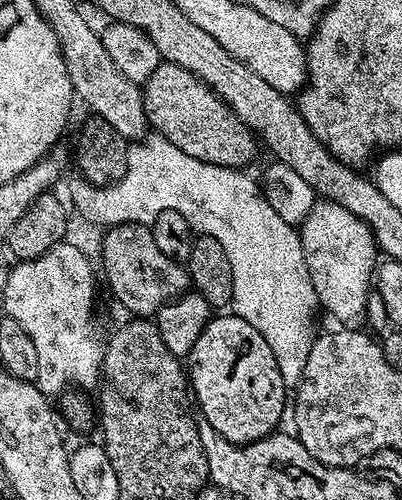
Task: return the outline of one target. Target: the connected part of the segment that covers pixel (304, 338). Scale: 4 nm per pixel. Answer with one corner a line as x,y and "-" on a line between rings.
147,135
128,148
127,170
123,178
114,185
99,187
91,192
95,193
77,194
75,201
89,220
100,221
103,227
128,223
150,225
157,215
161,215
161,211
181,211
196,234
217,239
217,243
225,247
225,255
229,255
233,262
233,299
230,308
234,316
245,319
245,323
254,327
261,334
261,339
269,343
269,351
273,351
273,359
277,359
277,371
281,371
284,385
294,387
299,384
311,343
317,336
317,328
311,322
317,310
317,300
306,269
298,228
285,223
285,219
281,219
281,215
269,207
256,178
254,181
243,169
230,169
193,159
193,155
185,155
181,147
173,147
169,139

